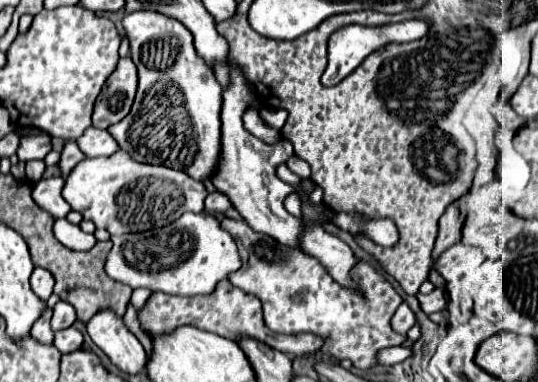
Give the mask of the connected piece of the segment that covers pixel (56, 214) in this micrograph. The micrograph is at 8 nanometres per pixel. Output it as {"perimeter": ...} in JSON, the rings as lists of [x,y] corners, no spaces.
{"perimeter":[[[49,177],[49,179],[41,179],[41,181],[33,183],[35,203],[41,209],[45,209],[53,219],[61,219],[71,211],[69,203],[61,195],[63,183],[65,183],[63,177]]]}

